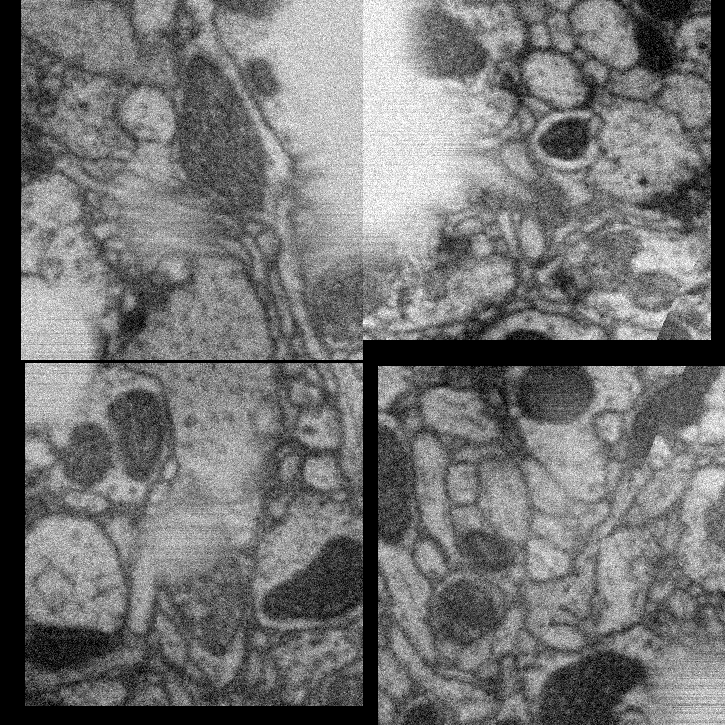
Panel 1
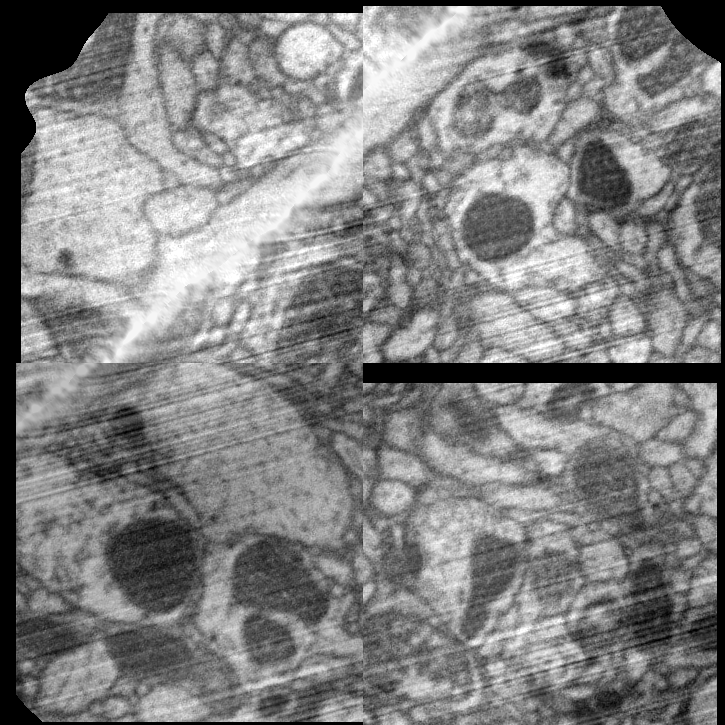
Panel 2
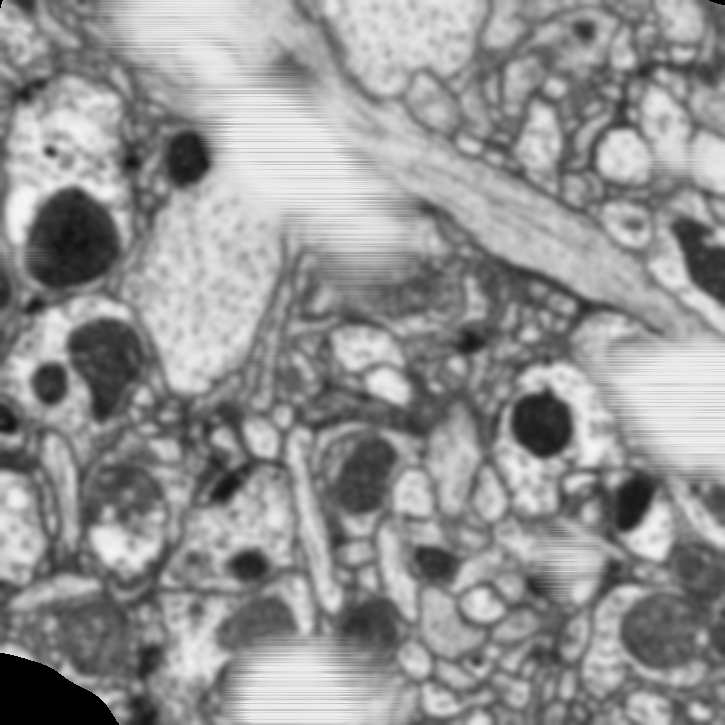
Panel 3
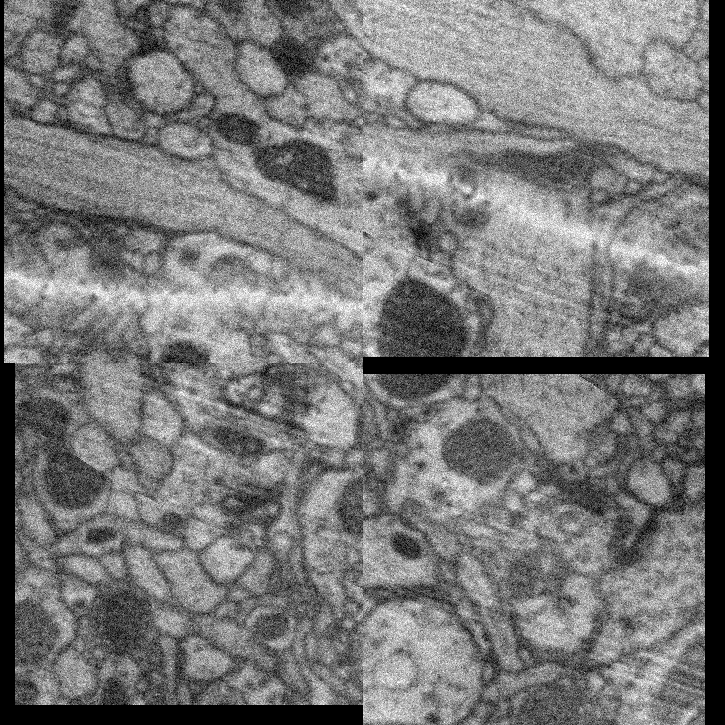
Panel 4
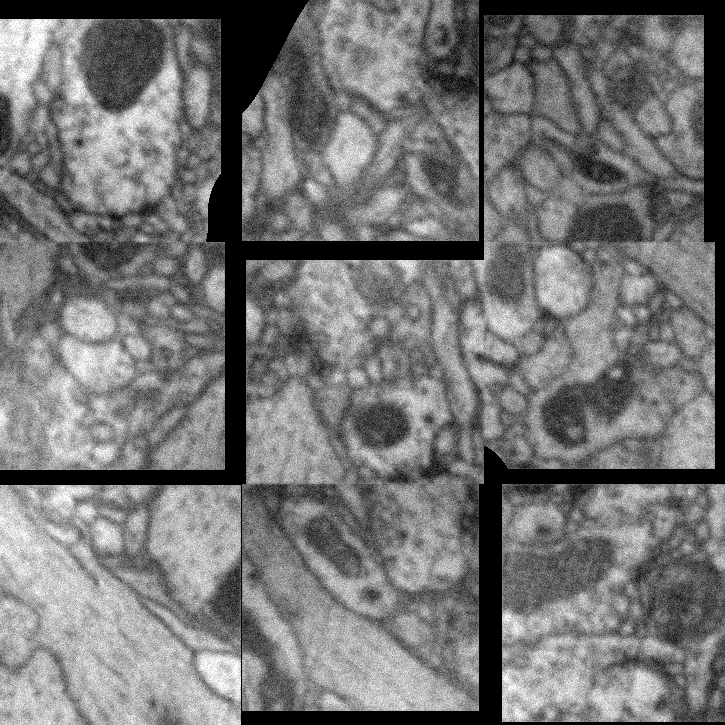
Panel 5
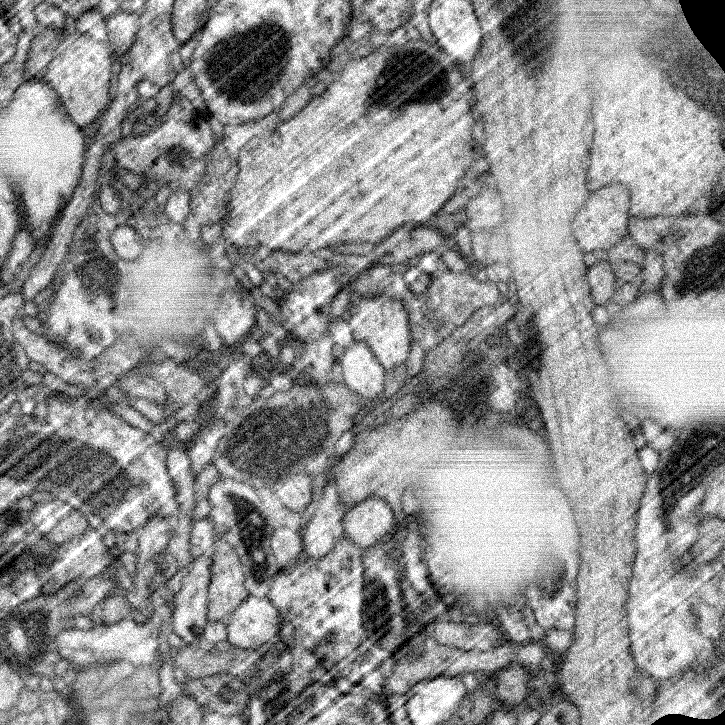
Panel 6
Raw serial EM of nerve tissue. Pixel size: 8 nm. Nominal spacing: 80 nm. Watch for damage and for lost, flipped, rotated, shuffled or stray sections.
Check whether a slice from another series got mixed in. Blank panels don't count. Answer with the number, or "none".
none

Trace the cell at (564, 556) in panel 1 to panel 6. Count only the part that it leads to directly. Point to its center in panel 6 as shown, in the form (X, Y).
(256, 626)

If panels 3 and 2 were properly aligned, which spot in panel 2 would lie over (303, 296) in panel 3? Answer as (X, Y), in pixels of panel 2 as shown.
(299, 378)

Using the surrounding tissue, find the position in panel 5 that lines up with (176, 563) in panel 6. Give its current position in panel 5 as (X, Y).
(615, 90)

